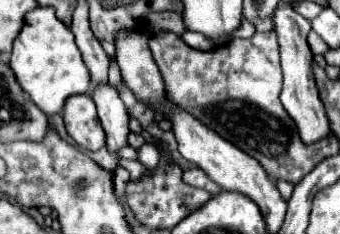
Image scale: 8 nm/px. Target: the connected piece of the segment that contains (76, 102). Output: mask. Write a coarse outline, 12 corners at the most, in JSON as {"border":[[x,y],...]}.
{"border":[[89,94],[63,108],[67,134],[85,150],[105,146],[105,132]]}

